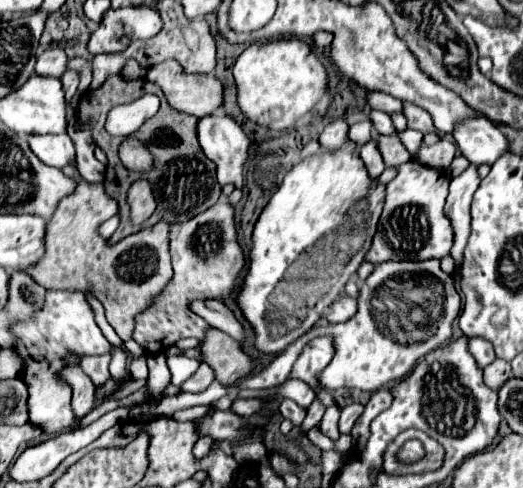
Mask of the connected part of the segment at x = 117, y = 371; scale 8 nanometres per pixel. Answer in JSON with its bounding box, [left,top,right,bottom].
[110,348,132,384]

